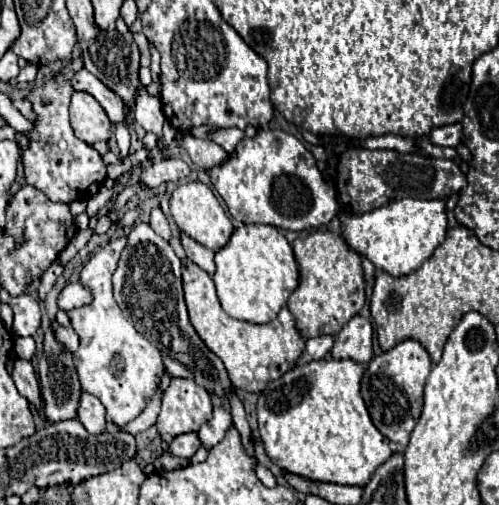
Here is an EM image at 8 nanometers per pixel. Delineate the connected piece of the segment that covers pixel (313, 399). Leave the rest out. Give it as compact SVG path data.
M316 360L302 368L292 368L280 378L268 382L258 398L258 432L266 454L292 474L300 474L310 480L366 486L374 470L392 456L390 440L378 432L372 424L366 404L360 394L360 380L364 364L354 360Z

